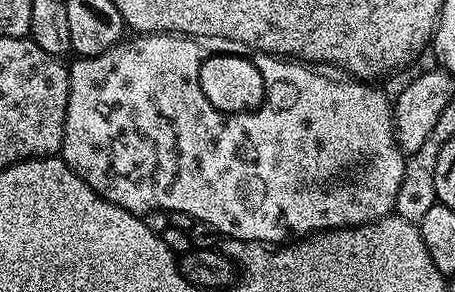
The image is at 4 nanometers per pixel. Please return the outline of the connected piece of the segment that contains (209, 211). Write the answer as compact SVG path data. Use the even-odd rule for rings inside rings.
M139 33L130 39L124 38L115 47L110 47L105 53L101 53L97 57L89 57L84 59L82 57L76 58L75 64L70 64L69 74L71 76L71 88L69 89L69 105L65 113L65 137L63 138L63 150L61 157L69 165L69 169L73 169L82 179L92 187L92 189L100 195L105 201L109 201L113 205L117 205L121 209L131 211L133 214L143 217L148 213L146 211L160 211L166 213L168 211L180 211L181 213L189 213L200 223L208 223L213 225L213 229L217 229L220 236L231 238L231 241L238 241L240 243L261 243L264 245L283 245L288 241L298 240L300 237L310 237L320 234L324 231L337 231L345 227L360 227L363 223L377 223L381 219L386 219L394 212L395 202L397 201L397 189L401 189L401 181L405 177L405 169L407 168L407 159L404 152L399 150L397 142L397 124L395 122L395 113L393 110L392 100L387 99L387 95L383 91L378 91L378 86L368 85L363 81L352 81L347 77L339 77L343 79L330 79L327 75L322 75L322 70L312 69L307 65L291 65L287 72L266 88L266 98L258 108L251 111L241 111L235 114L227 114L219 111L209 103L209 98L205 97L205 93L201 89L201 67L205 58L205 51L202 51L200 44L194 38L186 35L172 35L170 33Z

